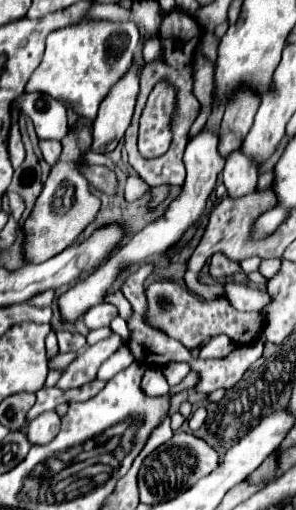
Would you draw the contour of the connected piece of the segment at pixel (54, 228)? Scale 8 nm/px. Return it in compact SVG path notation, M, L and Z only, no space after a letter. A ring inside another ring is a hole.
M88 127L70 129L70 135L66 135L66 139L62 141L62 159L52 167L52 173L46 179L44 189L38 195L34 209L22 227L24 241L20 247L20 255L24 263L44 263L46 259L58 255L58 251L64 251L70 243L74 243L76 237L94 221L100 209L100 199L90 193L88 181L78 171L78 165L84 163L82 153L90 149L90 143L92 135Z

